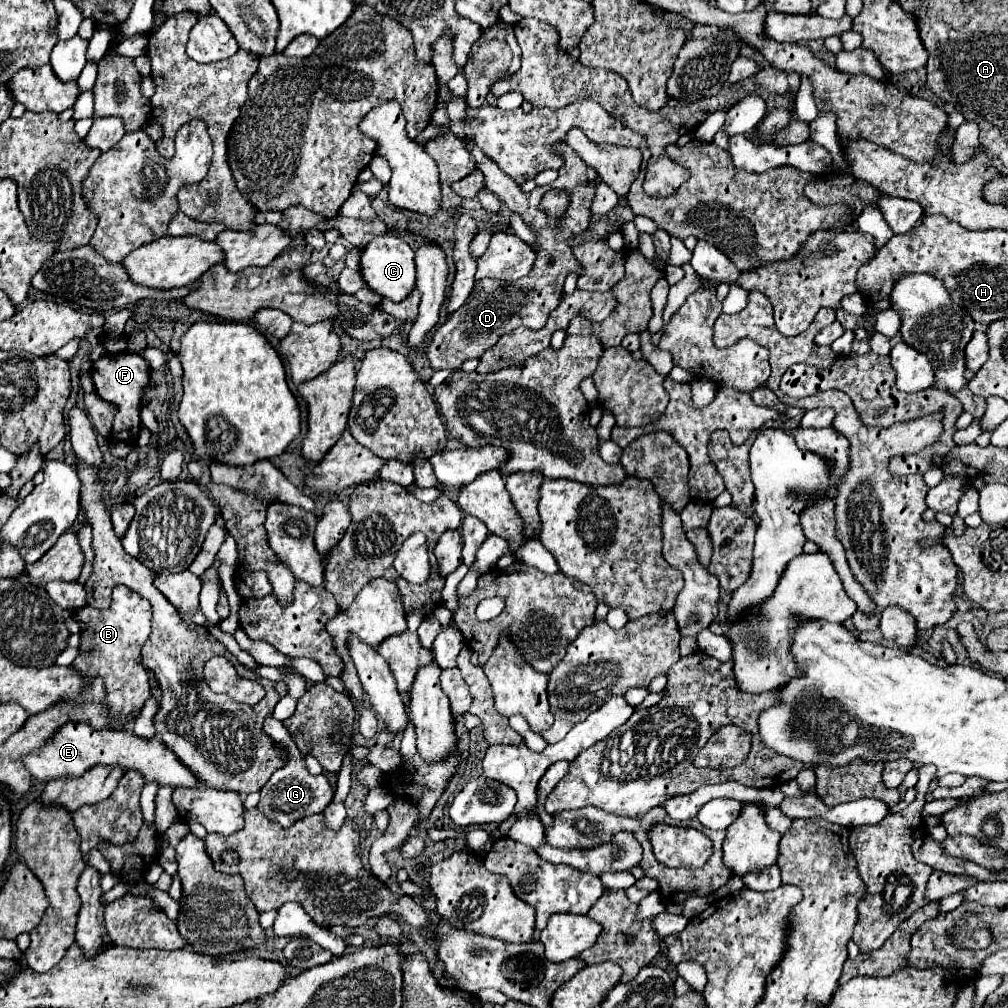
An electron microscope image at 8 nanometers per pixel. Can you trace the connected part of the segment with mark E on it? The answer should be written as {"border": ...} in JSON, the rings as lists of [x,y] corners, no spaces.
{"border":[[[70,721],[66,723],[42,749],[30,753],[26,759],[26,769],[40,781],[50,779],[66,779],[66,777],[80,777],[86,769],[92,769],[94,765],[122,765],[126,771],[138,771],[142,773],[144,781],[158,783],[158,785],[170,785],[174,789],[178,787],[204,787],[202,781],[178,757],[174,757],[174,751],[170,751],[162,741],[152,737],[146,741],[144,737],[138,737],[136,733],[128,731],[114,731],[114,729],[90,729],[86,723]]]}

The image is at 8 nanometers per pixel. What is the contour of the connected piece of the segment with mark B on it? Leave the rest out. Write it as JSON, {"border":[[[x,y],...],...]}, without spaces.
{"border":[[[118,585],[112,591],[110,609],[98,611],[94,607],[82,607],[78,611],[74,609],[72,617],[80,621],[78,657],[74,659],[72,669],[80,671],[86,685],[90,685],[92,679],[104,681],[104,687],[106,687],[104,701],[106,701],[106,707],[110,709],[110,725],[114,729],[124,729],[124,727],[128,729],[130,725],[134,725],[136,715],[142,711],[144,701],[150,695],[148,675],[140,655],[142,645],[150,635],[150,617],[152,617],[150,603],[142,595],[134,593],[132,589]]]}

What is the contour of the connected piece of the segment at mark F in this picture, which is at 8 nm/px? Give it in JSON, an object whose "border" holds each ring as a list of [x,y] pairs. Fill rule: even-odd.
{"border":[[[110,353],[104,359],[96,361],[92,367],[92,379],[96,393],[116,405],[114,425],[112,425],[112,439],[114,441],[128,441],[134,443],[140,431],[140,407],[146,387],[150,385],[150,365],[138,353]]]}

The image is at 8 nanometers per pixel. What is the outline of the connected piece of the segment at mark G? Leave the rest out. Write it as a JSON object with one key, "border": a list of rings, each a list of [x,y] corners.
{"border":[[[266,717],[264,729],[266,729],[268,737],[272,737],[276,743],[286,745],[290,749],[292,757],[290,757],[290,761],[282,769],[274,771],[270,781],[262,787],[262,797],[260,797],[258,809],[262,809],[262,813],[266,813],[266,817],[270,817],[270,821],[274,821],[274,823],[278,823],[282,827],[290,827],[290,825],[294,825],[294,821],[298,821],[302,817],[310,817],[310,815],[322,813],[324,807],[330,805],[332,795],[334,795],[334,789],[330,787],[328,779],[324,775],[316,775],[314,777],[314,775],[310,775],[306,771],[304,761],[302,761],[302,753],[298,751],[298,747],[290,739],[290,733],[282,725],[282,721],[278,721],[274,717]]]}

